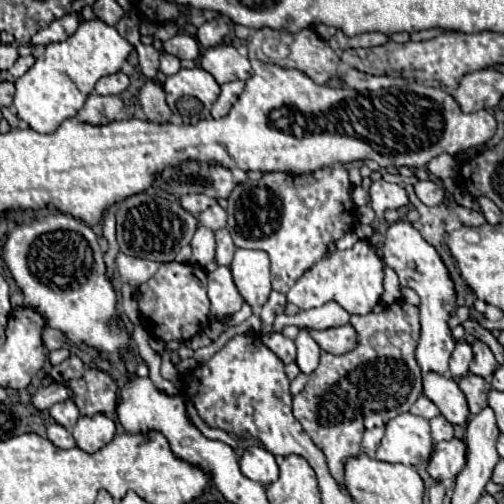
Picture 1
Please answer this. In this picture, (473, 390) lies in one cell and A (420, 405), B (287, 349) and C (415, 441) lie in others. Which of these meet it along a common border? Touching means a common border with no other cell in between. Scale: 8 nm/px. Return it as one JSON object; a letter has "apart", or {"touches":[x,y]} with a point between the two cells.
{"A":"apart","B":"apart","C":"apart"}

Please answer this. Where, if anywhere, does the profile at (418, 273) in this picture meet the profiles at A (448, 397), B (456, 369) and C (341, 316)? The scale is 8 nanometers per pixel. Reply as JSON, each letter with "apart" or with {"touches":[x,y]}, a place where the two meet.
{"A":{"touches":[437,373]},"B":{"touches":[450,357]},"C":"apart"}

